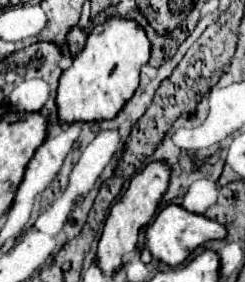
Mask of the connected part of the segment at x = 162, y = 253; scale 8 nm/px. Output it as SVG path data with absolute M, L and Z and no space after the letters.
M168 204L164 210L160 210L156 220L148 226L148 230L146 230L146 248L160 262L164 262L168 266L180 266L198 246L202 246L210 240L222 240L222 238L226 238L226 234L228 232L220 222L216 222L208 216L188 212L178 204Z

